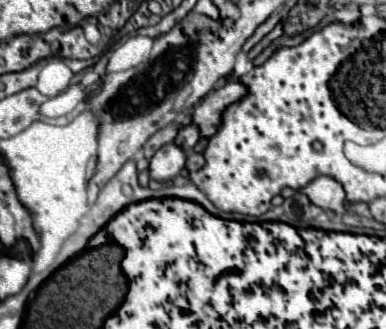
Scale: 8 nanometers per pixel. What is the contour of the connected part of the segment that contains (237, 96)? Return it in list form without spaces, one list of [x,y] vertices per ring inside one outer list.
[[[230,82],[204,98],[204,102],[194,110],[192,122],[200,128],[202,136],[210,138],[218,132],[228,106],[240,102],[244,96],[248,96],[248,88],[242,82]]]

